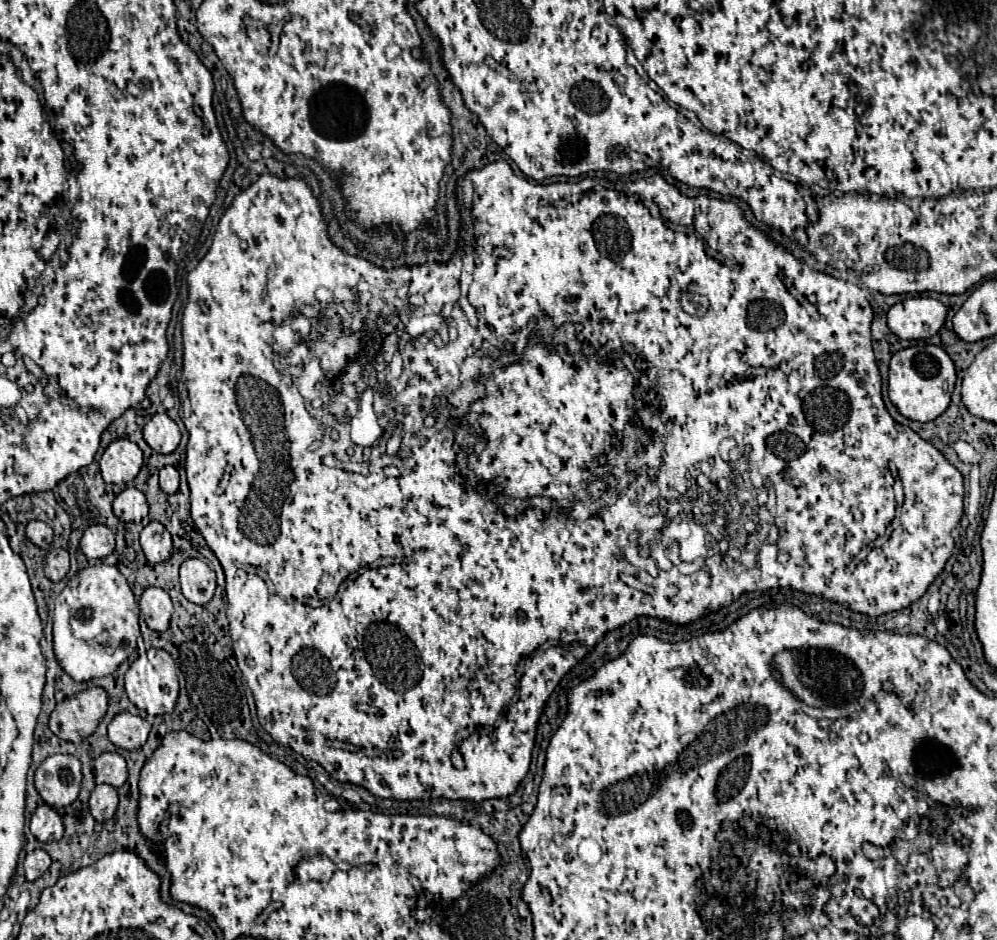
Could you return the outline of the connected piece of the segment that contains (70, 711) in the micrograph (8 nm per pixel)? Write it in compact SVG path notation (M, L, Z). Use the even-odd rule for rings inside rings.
M91 686L71 698L57 702L49 716L49 730L67 742L81 742L91 736L107 712L107 692Z

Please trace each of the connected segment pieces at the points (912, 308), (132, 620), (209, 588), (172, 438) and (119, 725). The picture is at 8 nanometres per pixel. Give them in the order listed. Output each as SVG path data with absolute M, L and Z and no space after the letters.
M929 296L907 298L887 312L887 324L901 340L923 340L935 336L945 322L947 306Z
M95 564L95 566L87 566L79 570L55 600L53 648L55 648L57 660L61 662L63 670L75 682L87 682L91 678L103 678L107 674L113 674L117 666L125 662L129 654L135 650L137 636L139 636L139 620L135 614L135 596L125 576L117 570L117 566Z
M187 558L179 570L181 592L193 604L207 604L215 592L215 572L199 558Z
M163 412L155 414L143 428L145 442L159 454L171 454L181 442L179 426Z
M119 712L109 722L107 728L109 728L109 740L123 750L135 750L143 746L147 734L151 732L151 724L139 714L131 714L131 712Z

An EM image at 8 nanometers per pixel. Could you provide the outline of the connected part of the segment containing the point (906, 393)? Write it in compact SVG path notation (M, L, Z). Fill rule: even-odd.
M931 344L911 346L895 352L891 358L889 398L905 418L917 422L931 422L939 418L951 402L953 386L955 386L955 364L941 346Z

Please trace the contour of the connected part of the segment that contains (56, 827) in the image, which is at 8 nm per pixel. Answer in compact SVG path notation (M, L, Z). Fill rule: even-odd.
M41 802L37 806L37 810L33 812L29 828L31 828L33 836L41 842L59 840L63 836L63 820L61 820L59 812L45 802Z

